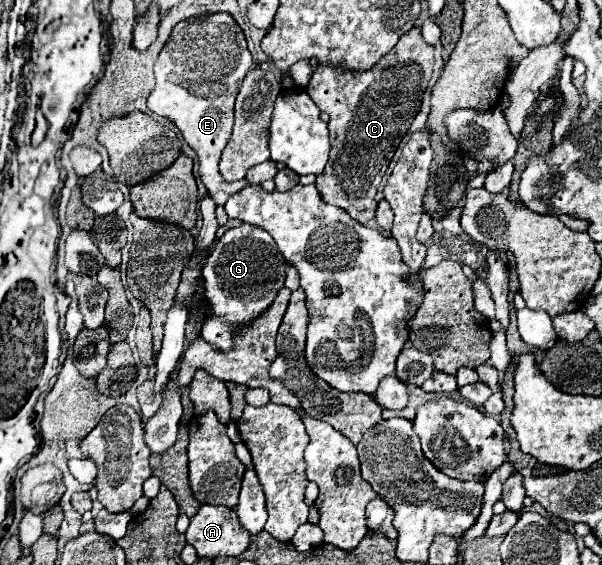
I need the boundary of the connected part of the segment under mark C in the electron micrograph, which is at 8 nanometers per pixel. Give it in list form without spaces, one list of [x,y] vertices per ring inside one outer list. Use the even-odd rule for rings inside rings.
[[[416,26],[410,32],[406,32],[398,40],[398,44],[370,70],[350,72],[350,70],[336,70],[332,66],[318,64],[316,72],[310,78],[310,84],[306,86],[306,92],[314,100],[314,104],[330,116],[330,122],[328,122],[330,144],[332,144],[330,160],[326,164],[326,170],[316,178],[316,188],[324,202],[344,208],[360,224],[366,224],[368,220],[374,218],[374,212],[376,212],[374,196],[376,196],[378,184],[402,136],[408,132],[412,120],[416,118],[420,110],[422,94],[428,88],[428,82],[432,78],[432,66],[434,66],[434,48],[424,42],[420,28]]]

